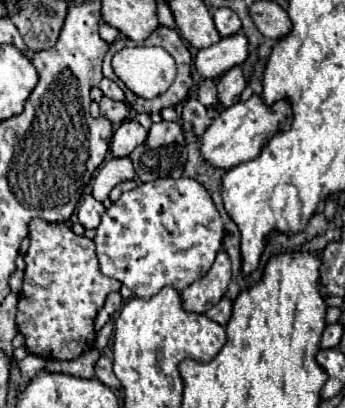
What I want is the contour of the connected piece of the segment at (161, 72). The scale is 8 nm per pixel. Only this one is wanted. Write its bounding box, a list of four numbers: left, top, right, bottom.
[113,47,177,99]

